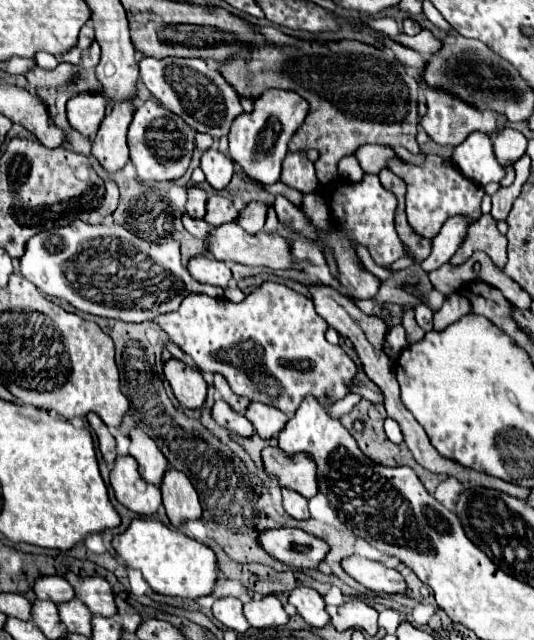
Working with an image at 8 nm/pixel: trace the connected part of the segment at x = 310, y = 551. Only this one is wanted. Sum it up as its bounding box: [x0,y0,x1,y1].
[261,527,329,569]

